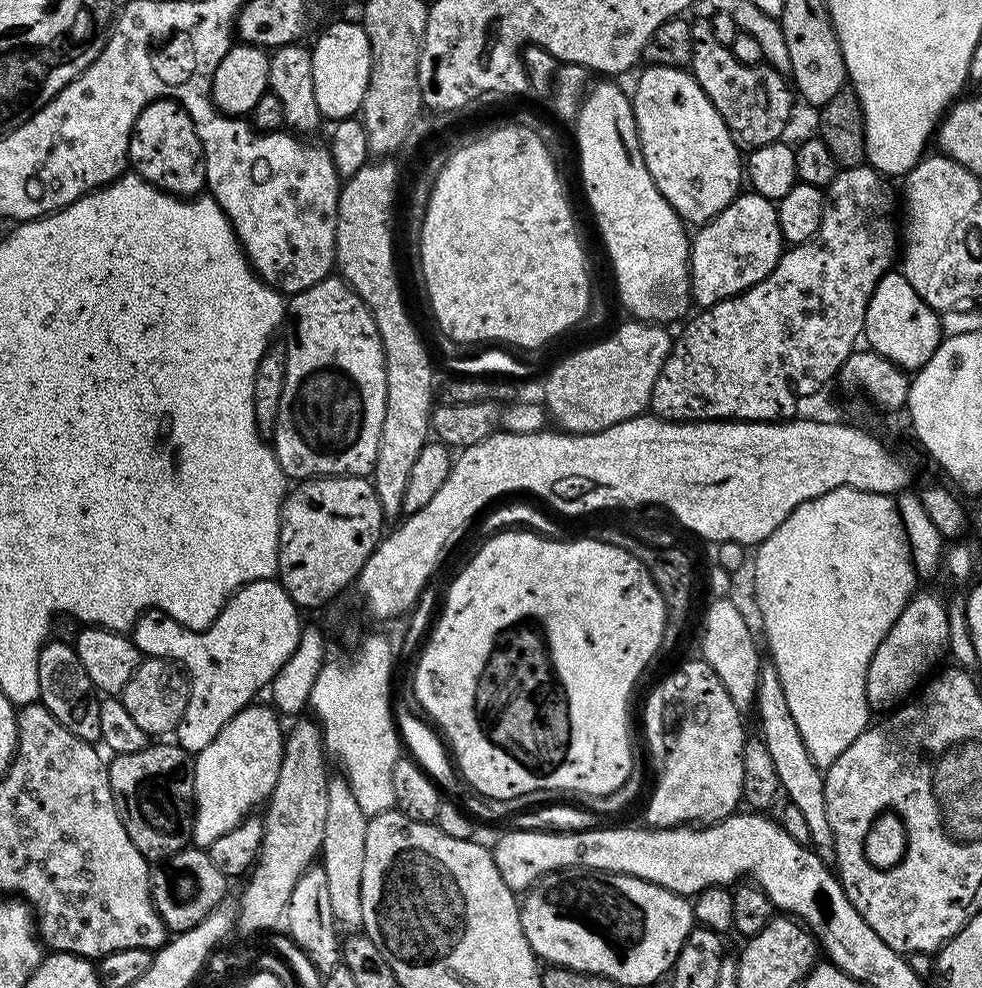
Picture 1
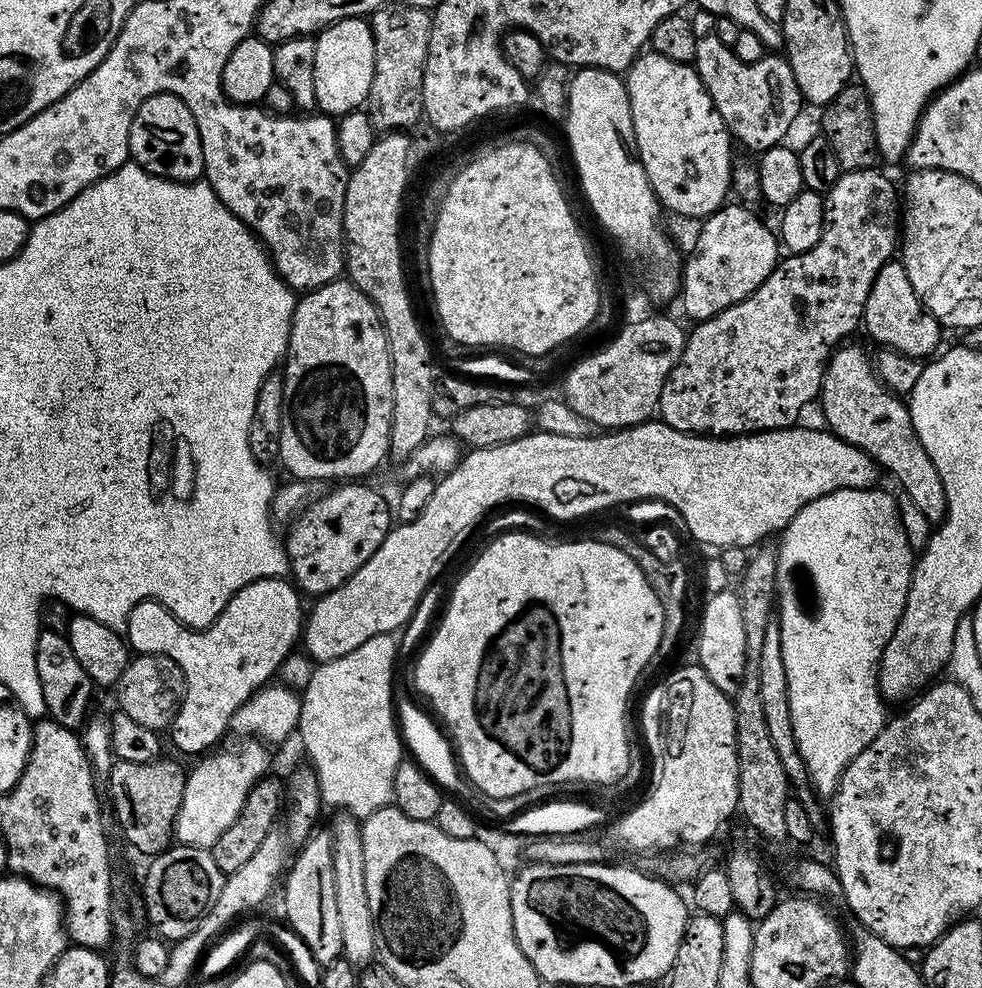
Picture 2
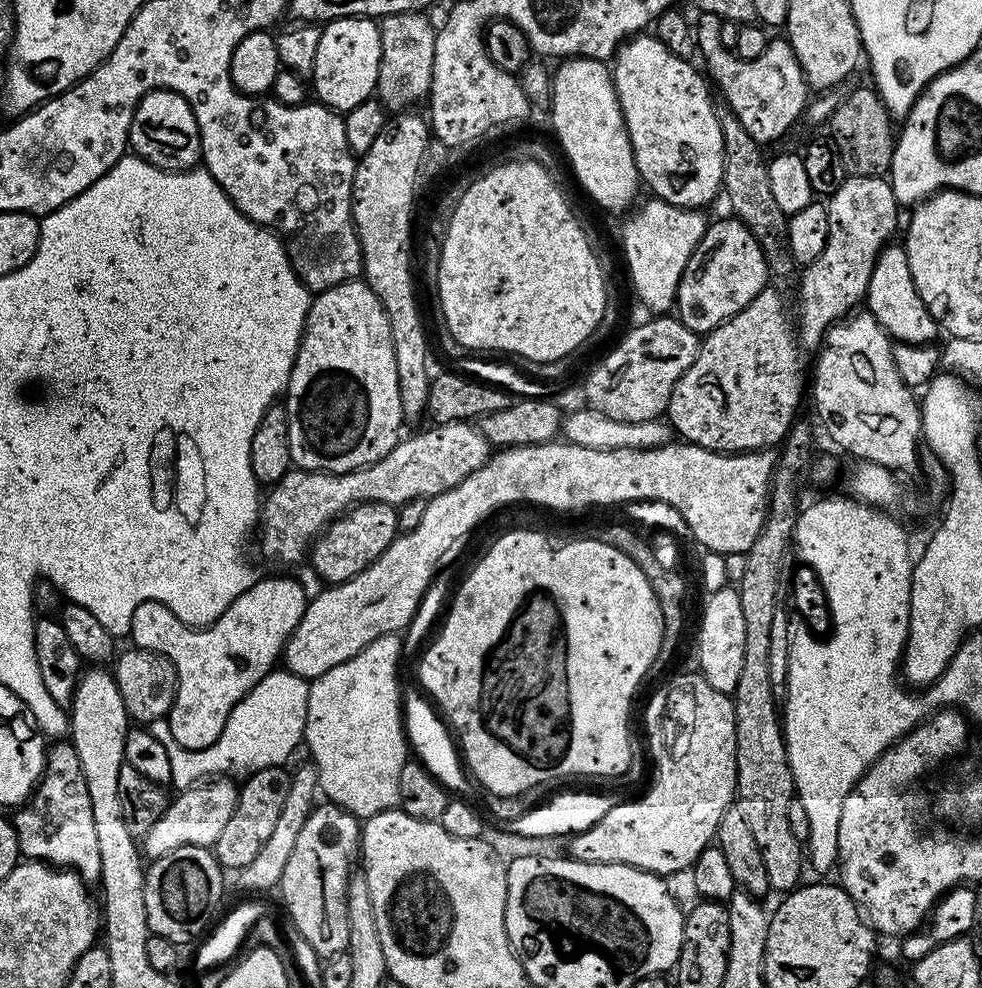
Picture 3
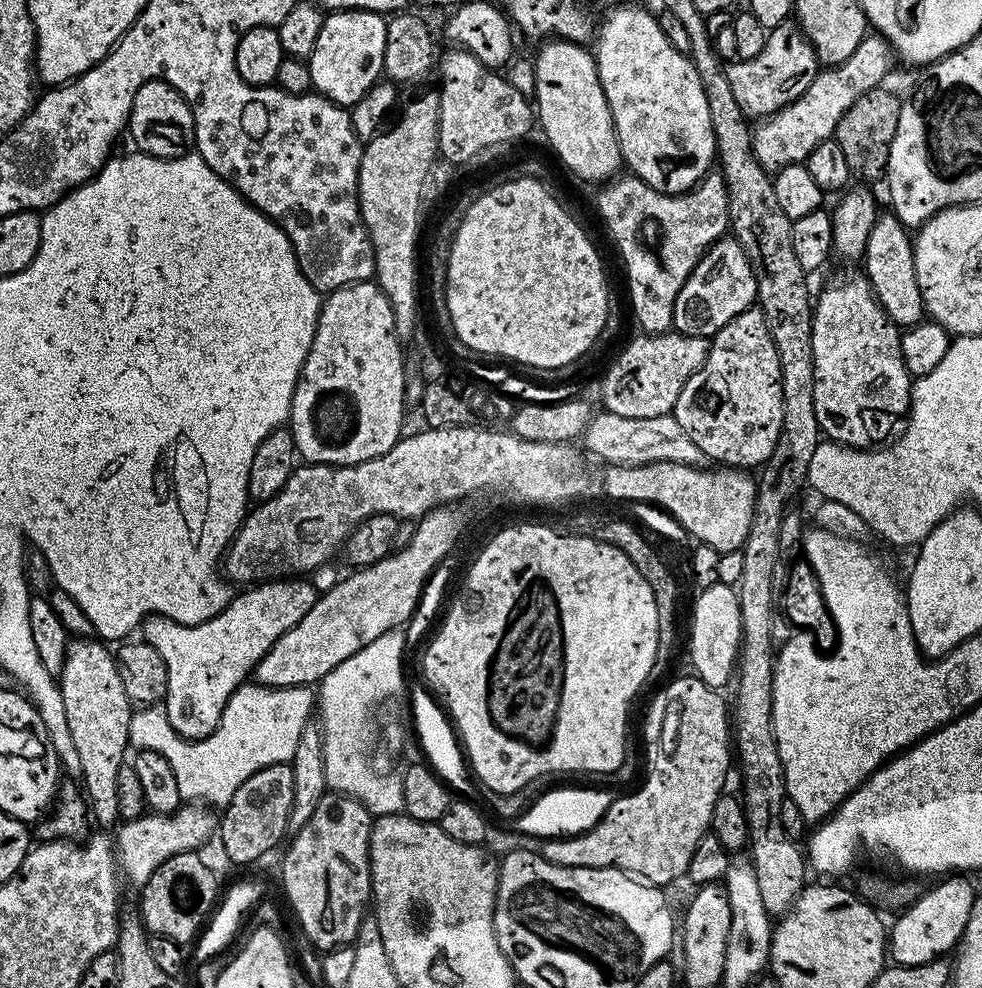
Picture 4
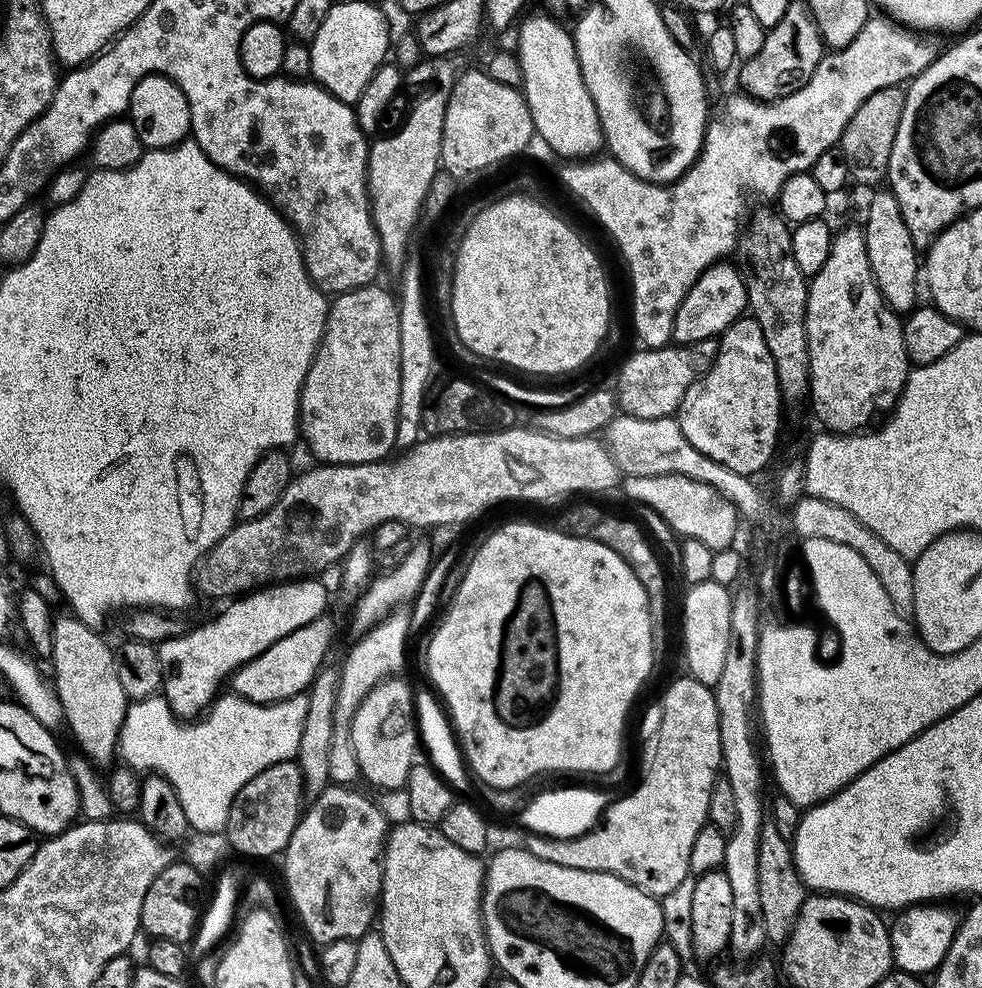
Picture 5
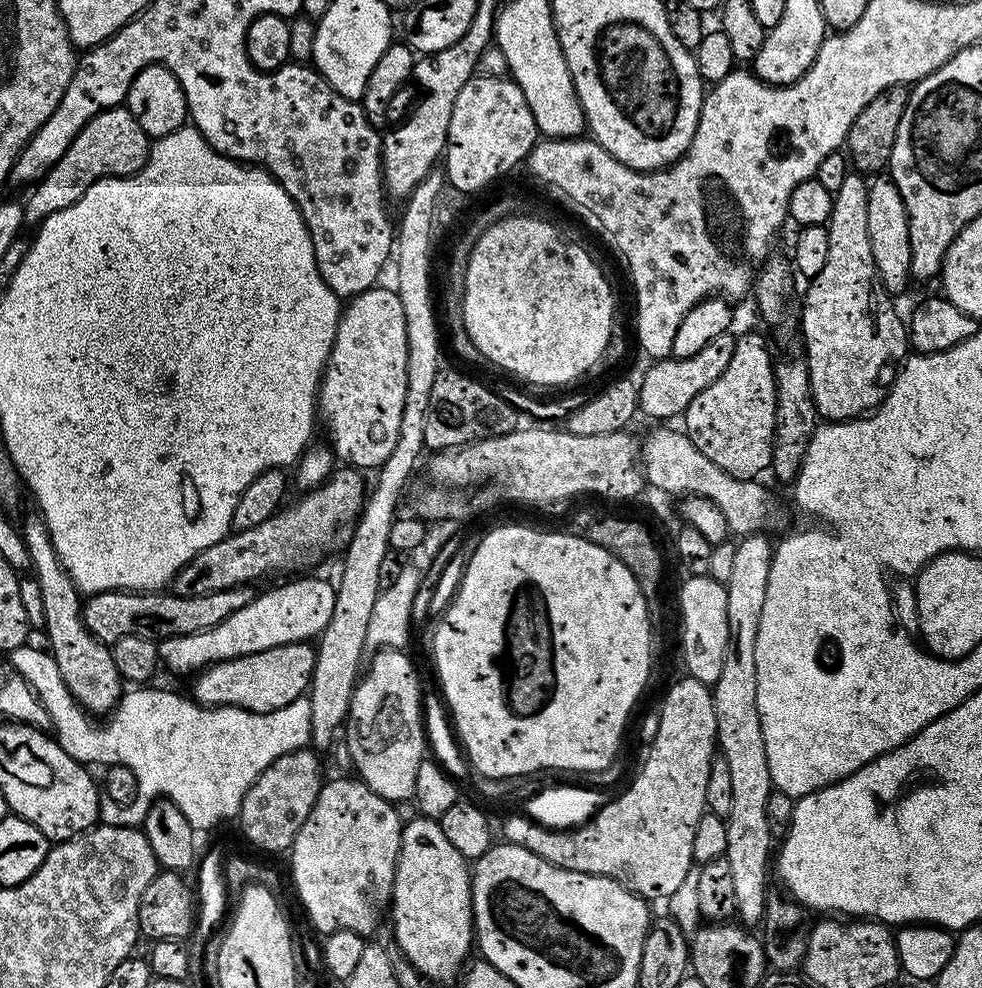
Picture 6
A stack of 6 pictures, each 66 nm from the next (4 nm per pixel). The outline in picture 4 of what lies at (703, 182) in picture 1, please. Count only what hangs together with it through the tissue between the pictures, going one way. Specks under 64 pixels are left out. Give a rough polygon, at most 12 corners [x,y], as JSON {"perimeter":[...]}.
{"perimeter":[[644,8],[599,25],[627,171],[668,196],[718,156],[706,94]]}

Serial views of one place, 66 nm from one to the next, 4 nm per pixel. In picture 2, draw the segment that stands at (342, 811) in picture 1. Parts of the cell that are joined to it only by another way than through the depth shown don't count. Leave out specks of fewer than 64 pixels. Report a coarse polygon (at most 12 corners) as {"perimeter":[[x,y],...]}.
{"perimeter":[[361,821],[330,825],[343,959],[377,955]]}

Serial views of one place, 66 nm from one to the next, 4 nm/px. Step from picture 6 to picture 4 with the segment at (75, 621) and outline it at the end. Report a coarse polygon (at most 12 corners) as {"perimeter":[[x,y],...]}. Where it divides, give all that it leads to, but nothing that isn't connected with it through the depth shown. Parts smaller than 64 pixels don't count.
{"perimeter":[[67,645],[58,677],[93,821],[115,825],[134,705],[115,655]]}

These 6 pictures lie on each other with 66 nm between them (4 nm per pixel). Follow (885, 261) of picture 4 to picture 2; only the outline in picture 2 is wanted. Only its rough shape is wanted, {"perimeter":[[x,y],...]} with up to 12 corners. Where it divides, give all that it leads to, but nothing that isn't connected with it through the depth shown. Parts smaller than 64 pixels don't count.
{"perimeter":[[884,264],[866,298],[863,331],[877,345],[928,358],[941,321],[904,265]]}

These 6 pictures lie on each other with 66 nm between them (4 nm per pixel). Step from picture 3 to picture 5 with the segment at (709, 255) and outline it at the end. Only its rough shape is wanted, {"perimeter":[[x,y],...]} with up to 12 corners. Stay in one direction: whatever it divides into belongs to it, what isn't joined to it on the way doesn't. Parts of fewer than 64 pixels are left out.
{"perimeter":[[709,266],[682,298],[672,340],[719,338],[745,315],[741,269]]}

